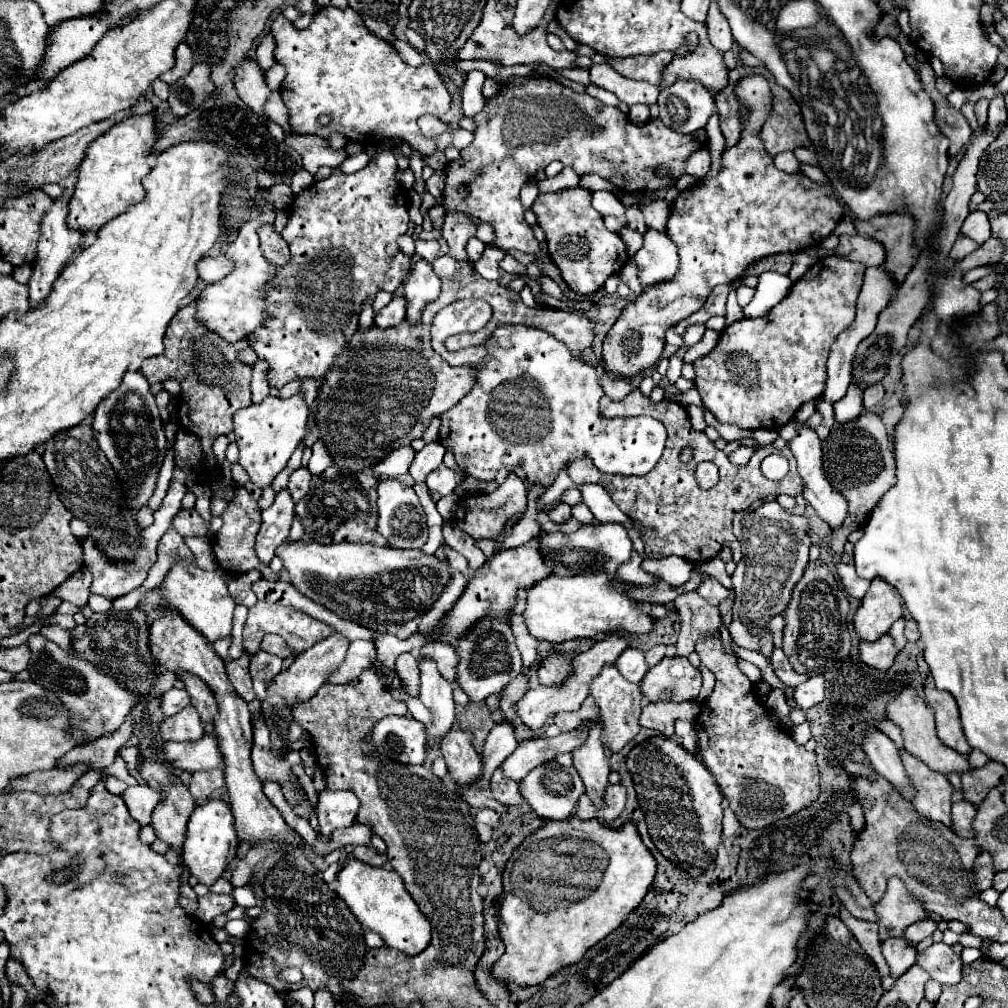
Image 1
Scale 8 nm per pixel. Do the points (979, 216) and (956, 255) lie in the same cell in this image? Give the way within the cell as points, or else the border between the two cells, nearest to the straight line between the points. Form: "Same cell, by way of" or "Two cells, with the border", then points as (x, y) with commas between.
Two cells, with the border (960, 236), (972, 239), (973, 241), (976, 241), (980, 246)

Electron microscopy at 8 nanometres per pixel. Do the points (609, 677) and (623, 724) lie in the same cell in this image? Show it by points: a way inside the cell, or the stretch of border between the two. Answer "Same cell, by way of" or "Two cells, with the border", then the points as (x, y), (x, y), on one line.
Same cell, by way of (603, 691), (612, 717)

